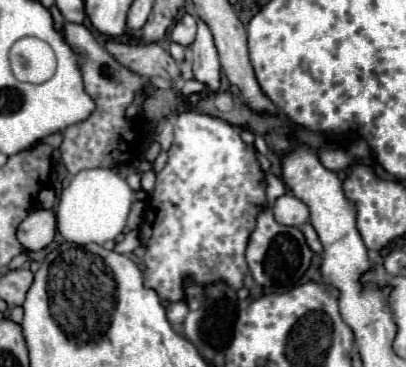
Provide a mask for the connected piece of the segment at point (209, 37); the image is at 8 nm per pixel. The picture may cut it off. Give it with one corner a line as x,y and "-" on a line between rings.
197,17
197,37
193,45
189,47
189,57
193,63
193,73
197,81
203,81
209,89
209,93
215,93
219,87
219,59
217,49
213,43
213,33
209,25

